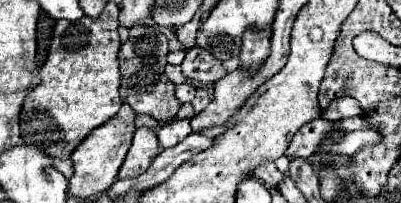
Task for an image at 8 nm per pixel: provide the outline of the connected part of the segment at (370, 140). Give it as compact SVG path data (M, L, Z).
M357 130L346 133L344 137L337 142L323 142L320 145L320 151L322 153L349 156L357 152L357 150L365 144L376 144L380 141L380 134L378 132L374 132L374 130Z

